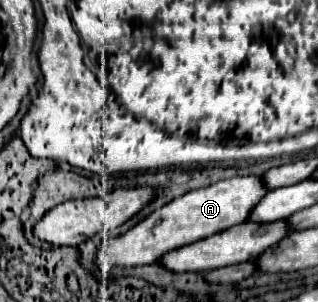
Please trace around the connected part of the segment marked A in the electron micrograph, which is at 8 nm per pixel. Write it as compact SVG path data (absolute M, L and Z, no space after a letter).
M256 175L232 177L232 179L218 181L214 185L202 187L202 189L188 191L186 195L152 211L148 217L144 217L140 223L136 223L126 233L122 233L114 239L106 239L98 247L96 265L104 275L108 275L114 267L150 265L172 249L200 241L212 233L228 229L236 223L244 223L248 219L248 209L252 209L252 205L256 205L256 201L260 201L260 197L266 191L268 189L262 187L260 177L256 177Z

